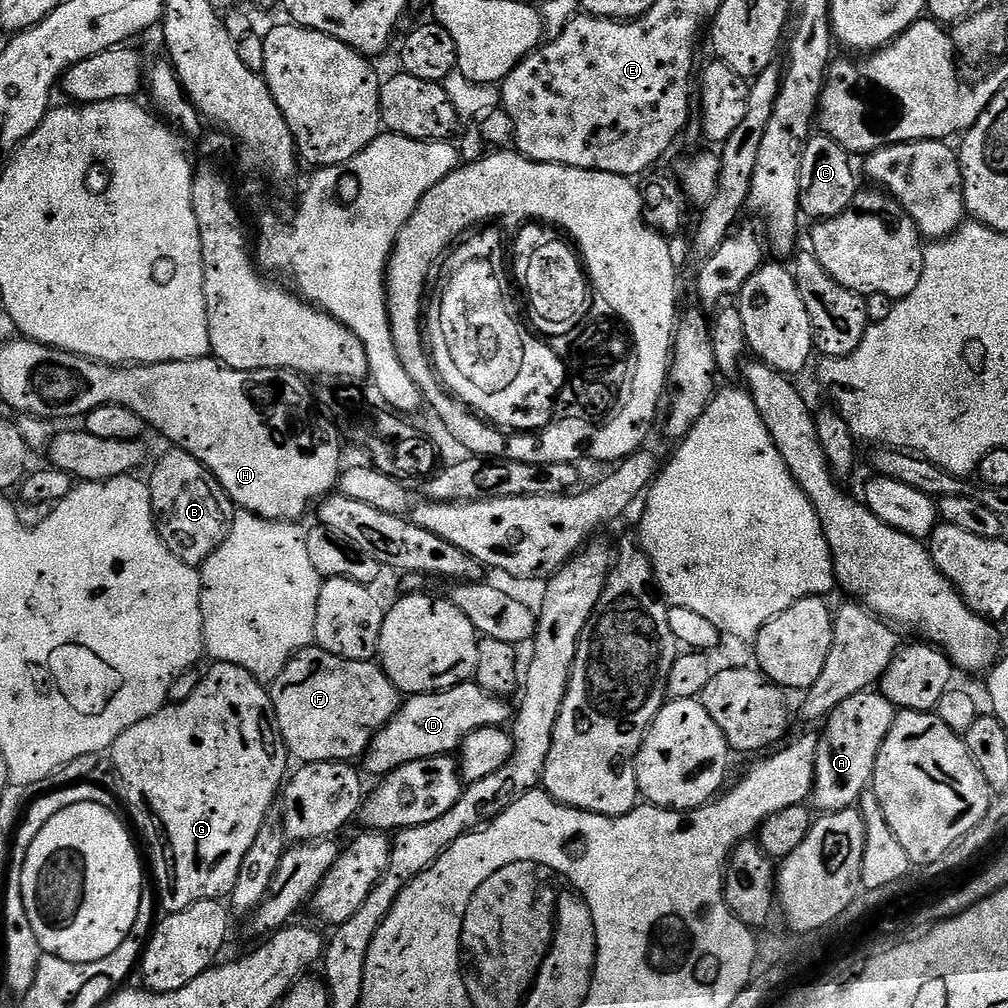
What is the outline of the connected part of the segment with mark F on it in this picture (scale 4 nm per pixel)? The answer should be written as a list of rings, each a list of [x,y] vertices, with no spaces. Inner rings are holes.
[[[318,647],[303,648],[287,664],[282,674],[270,686],[272,713],[276,716],[276,727],[289,757],[300,764],[343,760],[356,762],[367,752],[370,742],[394,718],[402,703],[402,693],[384,673],[379,663],[372,660],[347,660],[338,658]]]

